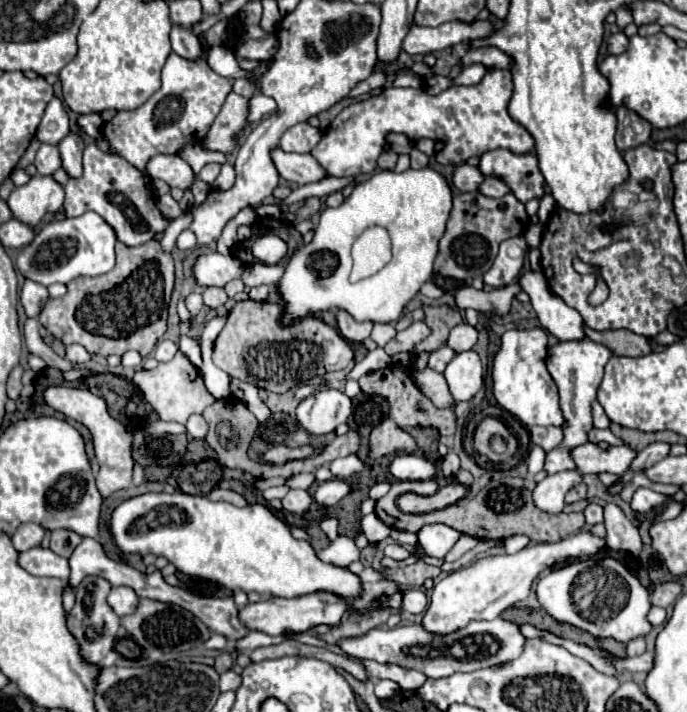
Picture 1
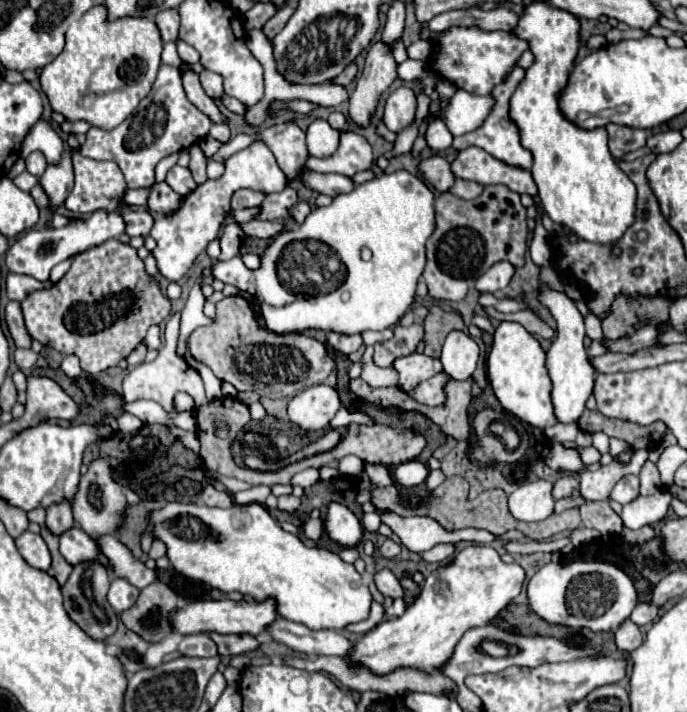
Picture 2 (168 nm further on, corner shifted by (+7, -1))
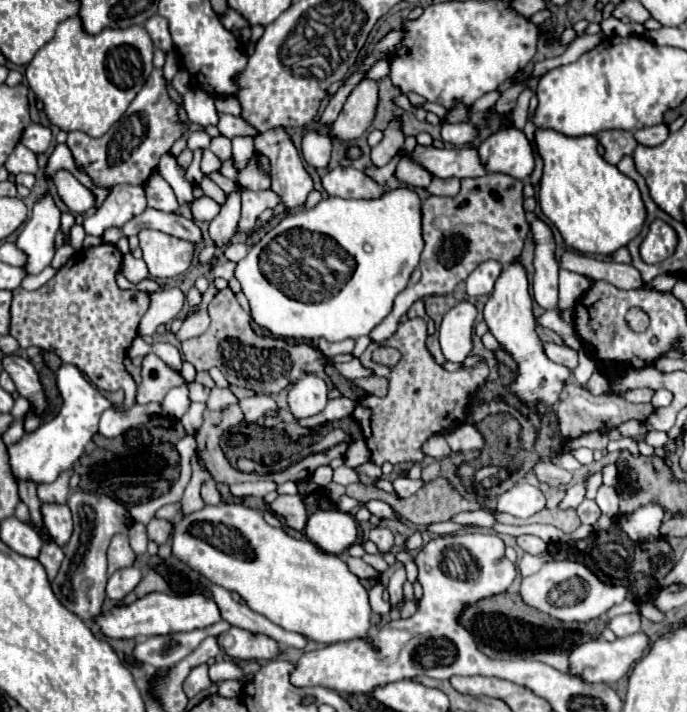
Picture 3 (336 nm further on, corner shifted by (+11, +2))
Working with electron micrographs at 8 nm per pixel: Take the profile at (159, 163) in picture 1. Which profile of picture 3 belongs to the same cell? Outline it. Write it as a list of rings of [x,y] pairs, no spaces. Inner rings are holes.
[[[170,153],[160,157],[158,173],[170,183],[170,187],[174,189],[180,205],[190,205],[192,203],[192,185],[186,179],[186,171],[176,163],[176,159]]]

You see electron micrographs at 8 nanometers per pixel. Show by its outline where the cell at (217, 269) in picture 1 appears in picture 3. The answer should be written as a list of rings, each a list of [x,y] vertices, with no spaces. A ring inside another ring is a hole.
[[[398,187],[386,189],[376,199],[328,197],[312,209],[284,217],[262,237],[262,241],[258,241],[258,245],[248,251],[240,263],[236,263],[234,269],[234,277],[240,281],[242,291],[250,301],[250,315],[254,323],[284,339],[324,337],[328,341],[342,341],[348,337],[358,339],[360,335],[368,335],[390,315],[396,295],[406,289],[408,279],[420,261],[424,245],[420,205],[422,201],[414,189]],[[346,257],[354,259],[354,269],[334,271],[336,261],[348,265]]]

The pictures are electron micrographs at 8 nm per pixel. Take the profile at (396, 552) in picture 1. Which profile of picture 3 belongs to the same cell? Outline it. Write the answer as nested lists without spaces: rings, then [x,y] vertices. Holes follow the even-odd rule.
[[[378,527],[372,529],[370,531],[370,541],[376,543],[380,553],[386,553],[386,551],[390,551],[394,547],[394,535],[388,529],[378,529]]]

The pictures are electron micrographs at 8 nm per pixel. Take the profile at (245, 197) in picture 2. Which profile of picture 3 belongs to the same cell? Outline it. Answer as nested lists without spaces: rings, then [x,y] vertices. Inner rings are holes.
[[[218,171],[210,173],[210,179],[212,179],[212,181],[214,181],[226,195],[230,195],[230,193],[234,193],[234,191],[242,191],[234,181],[230,181],[230,179],[226,179],[226,177],[220,177]]]

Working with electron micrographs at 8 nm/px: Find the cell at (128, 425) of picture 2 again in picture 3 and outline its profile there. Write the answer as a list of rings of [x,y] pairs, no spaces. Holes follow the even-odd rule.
[[[116,245],[80,249],[64,267],[38,291],[14,289],[10,335],[26,349],[30,345],[42,351],[54,351],[64,363],[76,365],[96,387],[106,391],[124,391],[122,409],[134,405],[136,383],[124,369],[124,357],[132,339],[138,335],[138,323],[148,311],[150,295],[142,291],[122,291],[116,275],[122,267],[122,253]]]

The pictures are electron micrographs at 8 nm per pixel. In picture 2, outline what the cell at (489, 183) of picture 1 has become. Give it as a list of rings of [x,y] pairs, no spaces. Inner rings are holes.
[[[456,178],[456,180],[454,180],[454,184],[452,184],[452,188],[450,188],[450,192],[452,192],[454,196],[464,198],[464,200],[472,200],[472,198],[480,196],[482,186],[480,186],[480,184],[476,184],[476,182],[470,182],[470,180]]]

